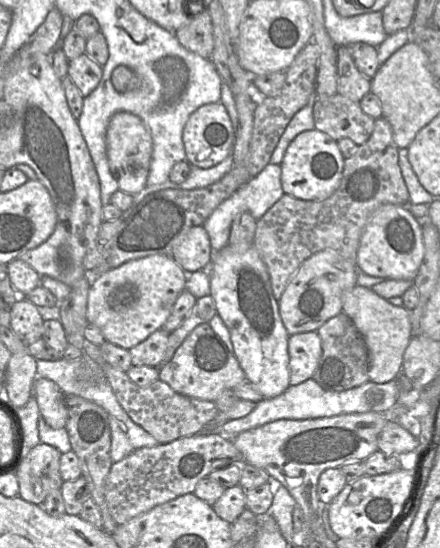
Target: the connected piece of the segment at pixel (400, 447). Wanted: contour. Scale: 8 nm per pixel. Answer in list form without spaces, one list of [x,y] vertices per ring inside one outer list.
[[[388,421],[378,437],[378,450],[398,456],[418,447],[418,439],[395,421]]]

